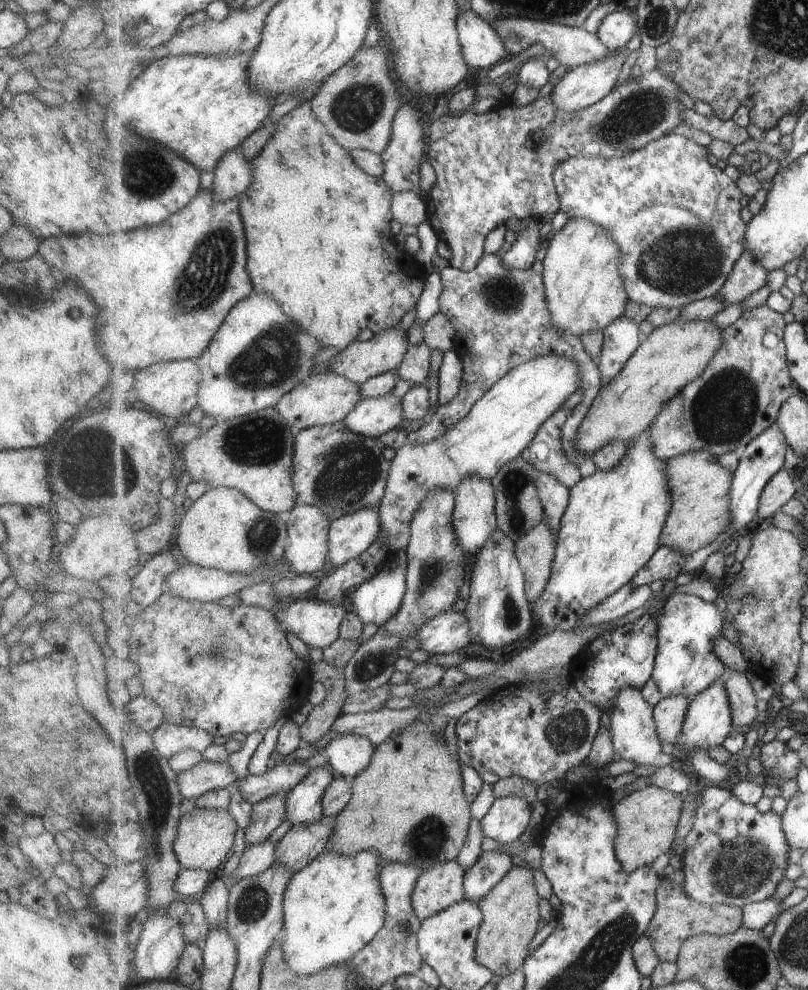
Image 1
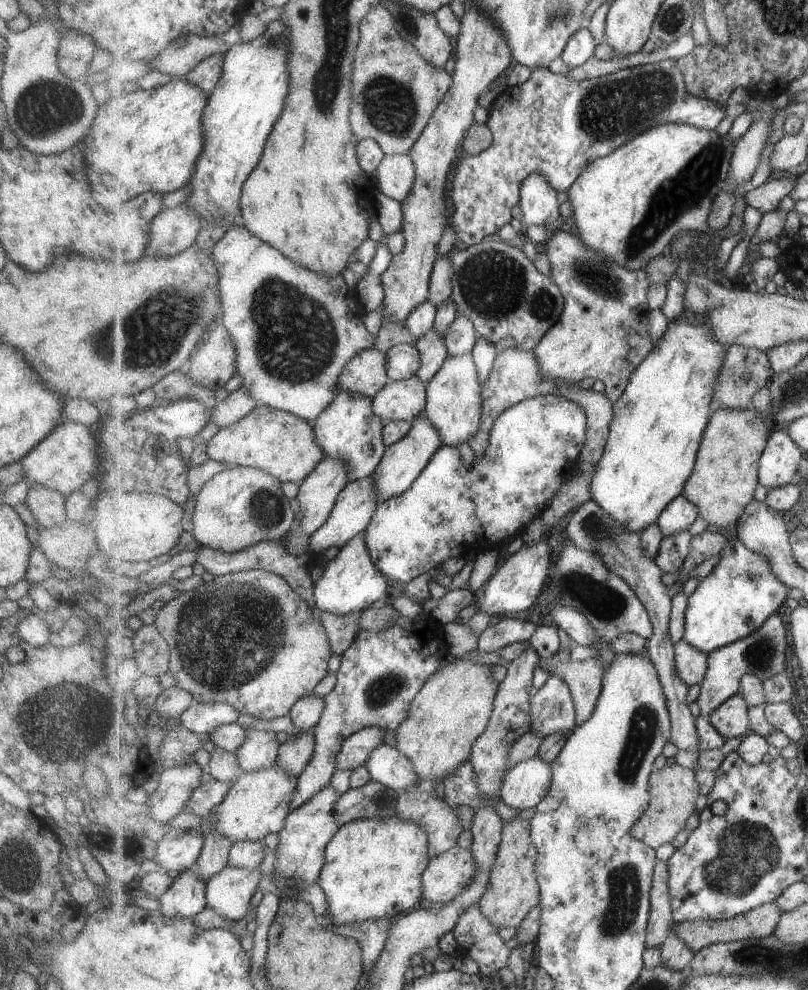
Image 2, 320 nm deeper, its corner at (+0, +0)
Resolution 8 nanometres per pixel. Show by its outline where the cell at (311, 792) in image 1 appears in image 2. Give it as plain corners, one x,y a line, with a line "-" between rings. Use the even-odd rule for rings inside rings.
365,728
350,738
347,738
341,746
341,752
337,756
337,769
355,771
364,766
371,756
371,750
385,742
385,730
381,728

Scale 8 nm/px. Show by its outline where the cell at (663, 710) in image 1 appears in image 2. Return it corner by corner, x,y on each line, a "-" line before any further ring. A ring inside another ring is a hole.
683,639
674,644
674,650
677,678
689,688
701,685
708,672
708,654

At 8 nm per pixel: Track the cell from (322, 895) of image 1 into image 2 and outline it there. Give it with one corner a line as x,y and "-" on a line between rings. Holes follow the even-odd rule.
365,818
342,826
325,850
325,866
319,874
319,886
327,896
329,918
335,926
367,920
395,920
403,913
426,905
423,900
423,874
429,867
429,837
427,830
411,820

